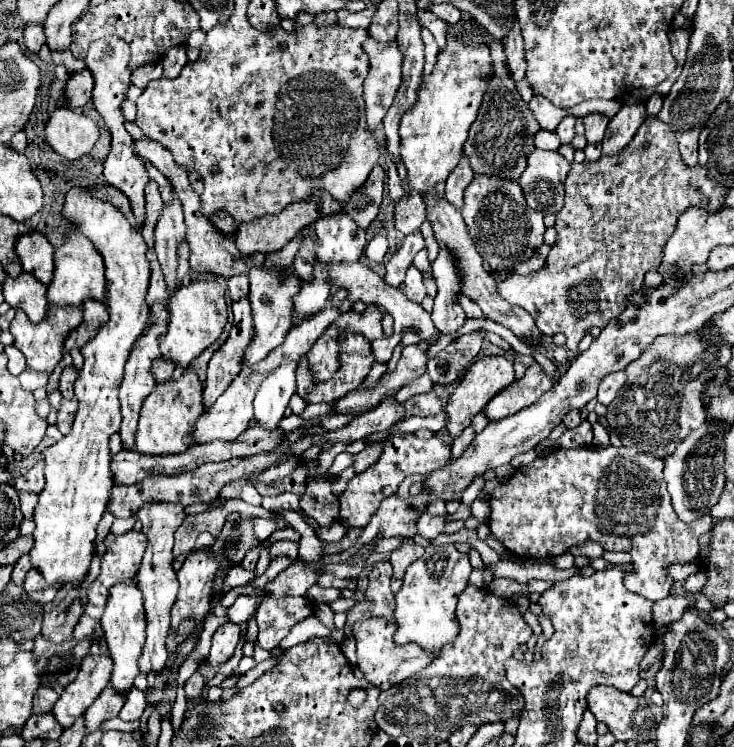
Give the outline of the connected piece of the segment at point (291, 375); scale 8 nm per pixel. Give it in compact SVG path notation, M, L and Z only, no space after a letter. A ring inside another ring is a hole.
M283 363L267 379L261 381L255 397L255 417L265 429L277 429L283 419L283 411L289 405L291 395L295 395L295 369L297 363Z

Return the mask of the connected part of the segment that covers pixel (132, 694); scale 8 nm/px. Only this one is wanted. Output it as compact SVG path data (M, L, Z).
M133 687L133 689L129 691L129 695L127 695L127 703L123 705L119 717L121 717L123 721L135 721L135 719L139 719L139 717L143 715L145 707L147 707L145 693Z

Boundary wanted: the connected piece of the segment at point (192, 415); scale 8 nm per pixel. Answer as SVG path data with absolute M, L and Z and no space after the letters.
M193 371L183 373L177 381L159 383L155 391L143 401L137 433L135 451L145 455L173 455L187 451L193 443L193 431L197 419L205 413L203 407L203 385Z

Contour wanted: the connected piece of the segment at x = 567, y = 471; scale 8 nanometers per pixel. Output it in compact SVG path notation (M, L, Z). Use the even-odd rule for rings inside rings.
M609 445L607 449L595 449L595 447L583 447L583 449L557 449L545 457L537 457L533 463L525 465L525 467L519 467L511 479L507 479L505 483L501 483L495 491L493 491L493 497L491 497L491 517L489 517L489 527L491 527L491 535L503 543L503 547L517 555L517 557L527 557L527 559L537 559L537 561L547 561L551 557L557 557L557 555L563 555L569 547L577 545L577 543L583 543L587 539L599 543L605 551L627 551L631 553L633 557L634 574L626 576L624 579L624 585L627 589L634 593L643 595L645 599L649 601L659 601L659 599L665 599L669 595L669 589L673 585L673 577L667 573L667 567L675 565L675 563L691 563L697 553L699 553L699 543L697 539L709 531L711 527L711 517L705 515L701 519L697 519L695 523L691 525L685 525L679 521L679 517L675 515L673 507L671 507L671 497L667 493L667 483L663 479L663 459L657 457L657 455L651 455L651 453L641 453L641 451L635 451L631 447L613 447Z

